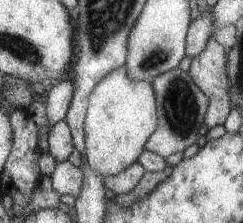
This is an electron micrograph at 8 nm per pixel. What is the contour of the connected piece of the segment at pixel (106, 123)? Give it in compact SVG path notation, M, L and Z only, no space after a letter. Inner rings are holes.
M124 66L104 75L88 94L83 121L84 153L88 167L103 178L124 171L144 151L144 143L156 129L157 118L156 98L149 81L128 79Z

